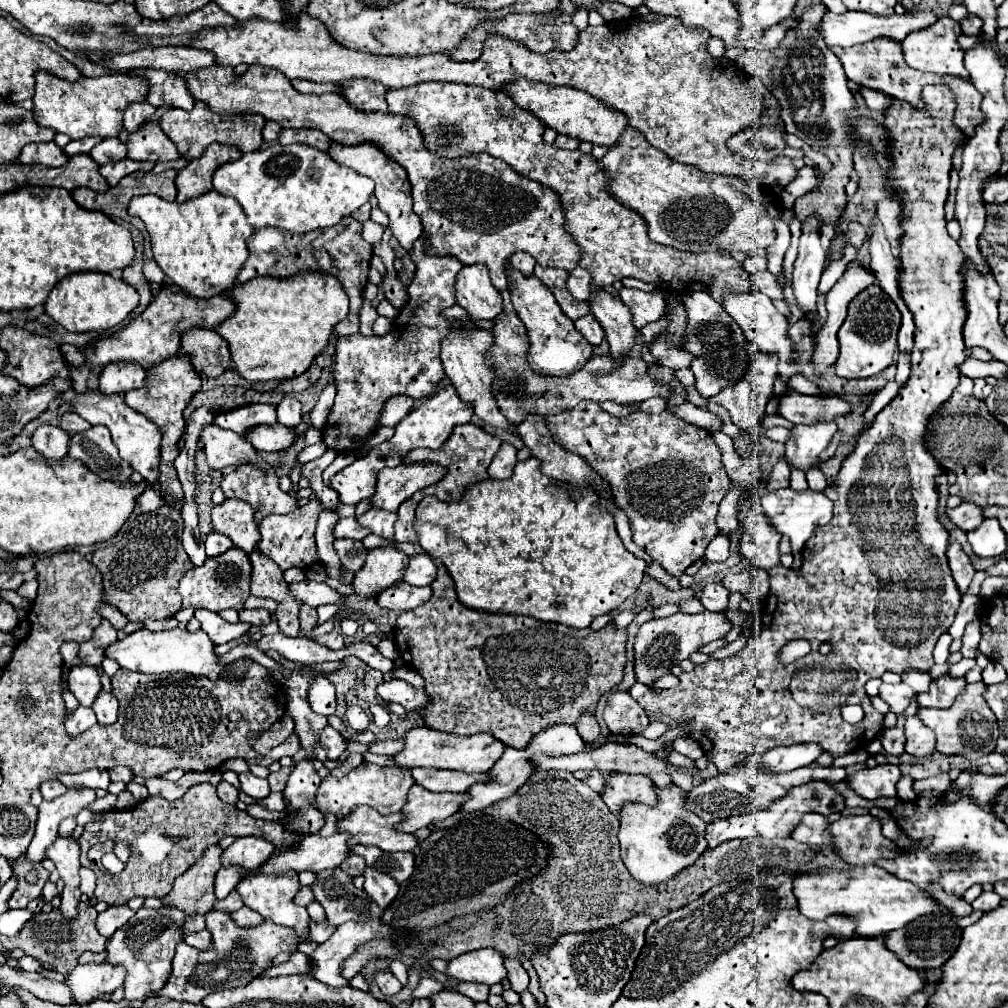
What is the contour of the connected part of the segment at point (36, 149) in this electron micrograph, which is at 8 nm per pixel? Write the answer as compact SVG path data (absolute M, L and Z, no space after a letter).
M54 142L28 144L22 148L18 156L18 162L22 164L42 164L42 166L60 166L64 164L64 160L68 160L68 156L64 156L62 148L56 146Z

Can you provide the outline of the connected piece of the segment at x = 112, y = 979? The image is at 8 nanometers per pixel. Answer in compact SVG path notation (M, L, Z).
M108 962L102 964L80 964L76 966L68 978L66 984L72 988L72 994L76 996L76 1004L88 1004L102 994L112 994L118 986L124 984L126 970L124 966L114 966Z

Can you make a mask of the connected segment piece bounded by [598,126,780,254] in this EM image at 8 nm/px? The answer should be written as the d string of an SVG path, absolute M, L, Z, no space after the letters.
M626 128L618 144L608 150L604 158L598 160L608 176L606 190L612 194L620 204L628 206L630 210L644 216L648 224L648 236L652 242L676 248L676 250L690 250L690 252L754 252L758 248L768 248L776 240L774 218L778 216L778 200L770 190L764 188L750 188L736 176L716 176L700 172L688 164L680 164L658 148L652 148L642 132L636 128Z

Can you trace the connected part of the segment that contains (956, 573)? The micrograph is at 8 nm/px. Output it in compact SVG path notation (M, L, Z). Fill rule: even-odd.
M952 542L948 546L946 556L948 556L948 566L952 570L952 578L956 582L956 588L964 594L974 578L974 572L976 572L972 566L972 560L962 552L962 546L958 542Z

